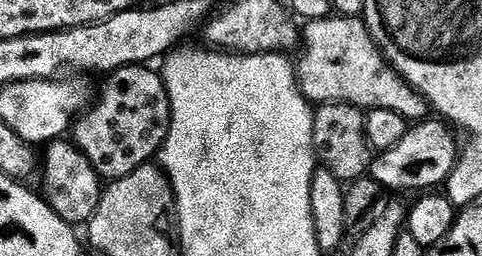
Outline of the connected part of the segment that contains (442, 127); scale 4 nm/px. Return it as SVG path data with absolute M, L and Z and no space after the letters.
M423 120L418 124L412 125L399 143L393 145L393 148L382 151L382 153L372 161L370 177L374 178L376 182L381 183L388 192L395 192L395 190L419 190L418 192L434 191L446 183L447 177L450 176L455 169L459 155L459 143L457 144L455 140L455 137L457 137L456 131L452 129L446 121L431 121L432 120Z

